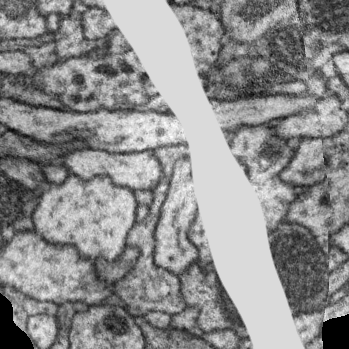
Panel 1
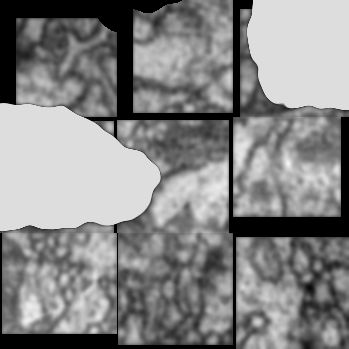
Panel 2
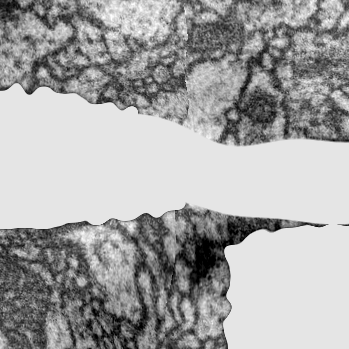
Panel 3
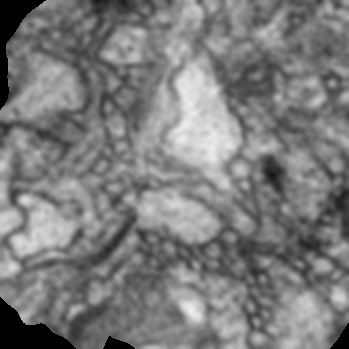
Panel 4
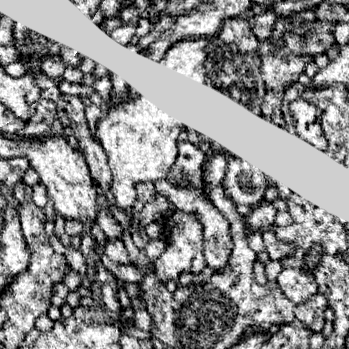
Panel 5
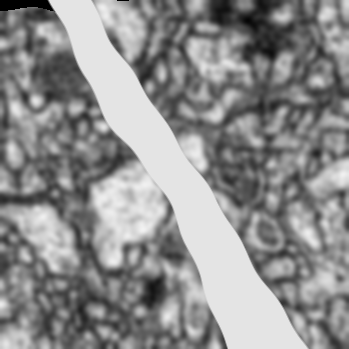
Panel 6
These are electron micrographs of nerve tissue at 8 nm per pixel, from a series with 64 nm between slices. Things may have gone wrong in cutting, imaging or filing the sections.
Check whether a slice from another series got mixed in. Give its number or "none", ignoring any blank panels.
1

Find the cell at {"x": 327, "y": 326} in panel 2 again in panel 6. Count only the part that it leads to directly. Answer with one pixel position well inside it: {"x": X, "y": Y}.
{"x": 288, "y": 287}

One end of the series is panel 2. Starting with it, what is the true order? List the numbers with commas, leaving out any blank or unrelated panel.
2, 3, 4, 5, 6

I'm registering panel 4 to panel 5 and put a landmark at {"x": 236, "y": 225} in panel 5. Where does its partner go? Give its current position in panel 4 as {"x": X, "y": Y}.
{"x": 329, "y": 129}

